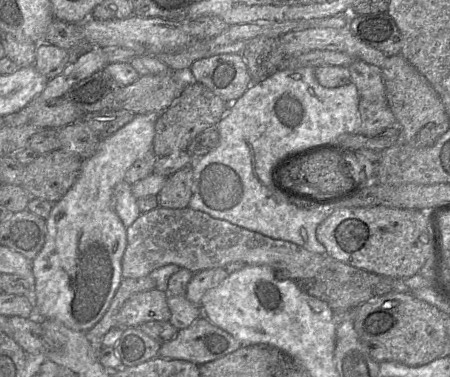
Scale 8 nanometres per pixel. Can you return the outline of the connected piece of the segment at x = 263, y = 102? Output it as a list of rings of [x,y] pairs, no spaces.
[[[313,66],[299,67],[294,69],[280,69],[263,81],[259,83],[252,83],[248,90],[233,103],[231,109],[229,109],[228,106],[226,114],[223,115],[222,119],[216,125],[216,128],[219,132],[219,144],[217,145],[217,147],[200,158],[193,158],[193,165],[191,165],[193,172],[192,196],[189,201],[188,207],[193,210],[204,212],[213,218],[224,220],[250,231],[260,233],[264,236],[277,240],[292,242],[305,248],[310,252],[317,253],[322,256],[328,256],[326,248],[316,238],[316,229],[328,216],[330,216],[336,210],[336,205],[332,204],[318,206],[314,209],[298,208],[293,205],[292,202],[289,202],[289,200],[287,200],[280,192],[278,192],[272,186],[269,178],[269,172],[274,162],[280,156],[284,155],[289,151],[333,143],[336,140],[340,140],[340,138],[345,135],[358,133],[358,129],[361,124],[359,114],[359,101],[360,95],[354,83],[350,82],[347,85],[337,88],[323,87],[321,84],[319,84],[315,77],[315,67]]]

